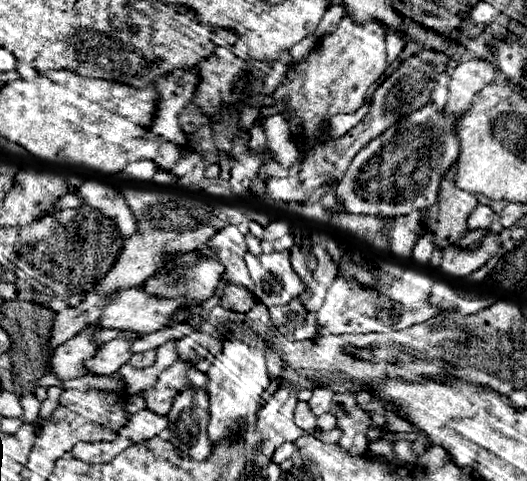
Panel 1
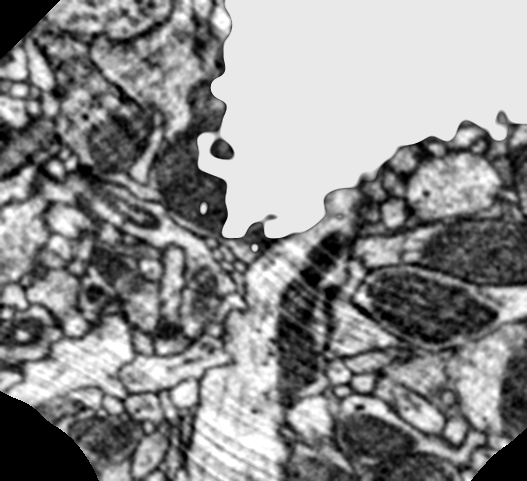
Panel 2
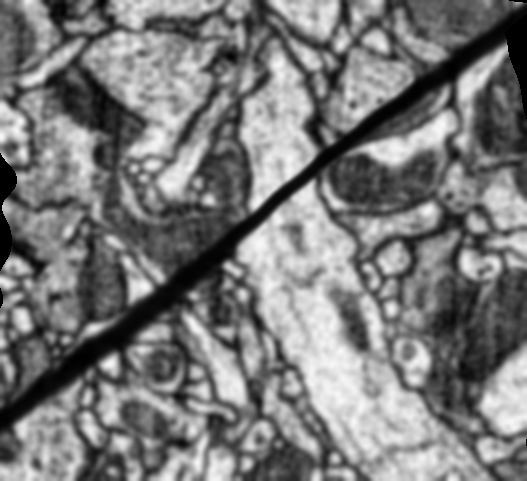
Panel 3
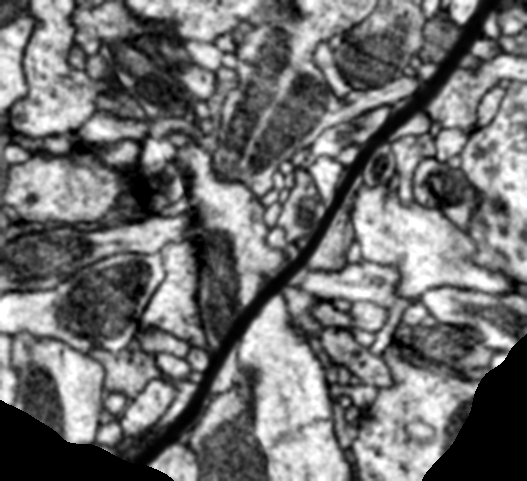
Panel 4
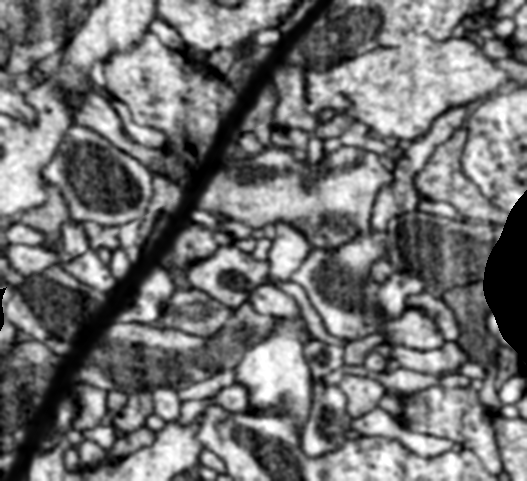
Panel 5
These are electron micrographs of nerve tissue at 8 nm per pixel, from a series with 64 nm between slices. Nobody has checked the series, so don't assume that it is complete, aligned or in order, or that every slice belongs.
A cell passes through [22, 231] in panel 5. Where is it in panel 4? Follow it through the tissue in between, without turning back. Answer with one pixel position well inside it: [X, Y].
[114, 405]

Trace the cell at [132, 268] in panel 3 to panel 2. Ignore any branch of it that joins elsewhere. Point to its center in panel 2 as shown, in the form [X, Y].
[139, 172]

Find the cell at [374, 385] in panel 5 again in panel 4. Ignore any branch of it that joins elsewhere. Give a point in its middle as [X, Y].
[408, 151]

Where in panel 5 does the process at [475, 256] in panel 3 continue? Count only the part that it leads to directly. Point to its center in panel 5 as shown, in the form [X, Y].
[86, 267]

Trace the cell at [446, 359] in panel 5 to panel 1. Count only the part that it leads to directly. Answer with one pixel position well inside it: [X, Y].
[112, 354]

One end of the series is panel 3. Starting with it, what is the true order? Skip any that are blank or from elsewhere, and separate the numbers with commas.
3, 2, 4, 1, 5

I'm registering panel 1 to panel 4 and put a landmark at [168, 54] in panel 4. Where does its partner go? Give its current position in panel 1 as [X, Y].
[187, 134]

